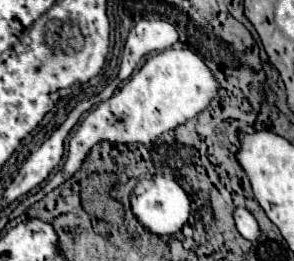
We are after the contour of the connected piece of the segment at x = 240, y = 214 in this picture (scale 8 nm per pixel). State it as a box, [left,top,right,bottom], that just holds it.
[234,207,260,242]

